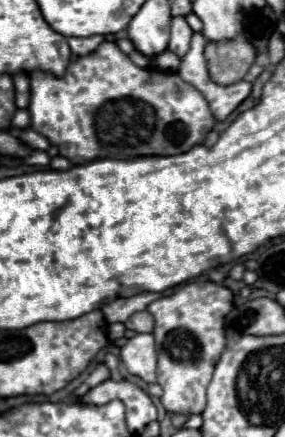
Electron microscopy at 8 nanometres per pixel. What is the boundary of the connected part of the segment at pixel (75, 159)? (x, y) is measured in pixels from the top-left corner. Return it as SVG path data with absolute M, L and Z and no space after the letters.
M108 41L100 43L90 55L72 61L62 77L48 71L32 71L30 93L30 127L48 137L50 143L58 145L60 155L68 157L74 165L104 157L132 159L140 155L180 155L194 145L200 145L216 123L204 95L198 89L182 81L178 75L170 75L168 81L156 81L148 69L136 67L116 43Z

